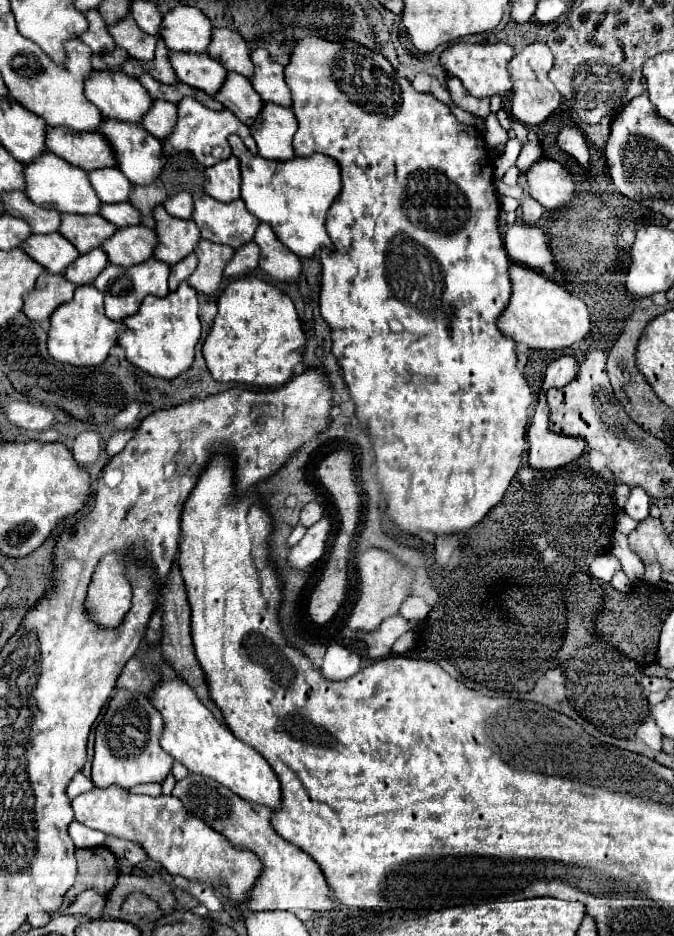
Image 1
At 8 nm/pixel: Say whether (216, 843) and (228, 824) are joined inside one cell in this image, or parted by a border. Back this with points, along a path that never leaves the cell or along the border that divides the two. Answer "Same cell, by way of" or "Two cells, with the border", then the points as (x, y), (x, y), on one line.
Two cells, with the border (180, 799), (190, 814), (206, 822), (208, 826), (222, 834), (236, 848), (248, 850), (248, 852), (255, 854), (260, 859), (262, 869), (255, 882)

